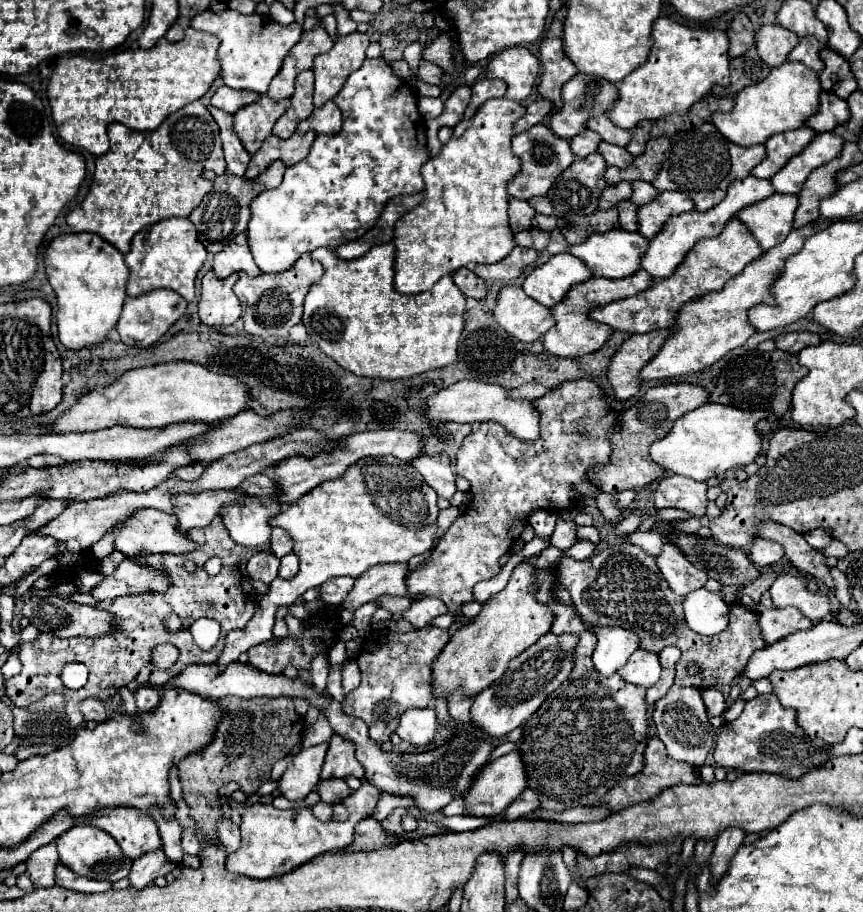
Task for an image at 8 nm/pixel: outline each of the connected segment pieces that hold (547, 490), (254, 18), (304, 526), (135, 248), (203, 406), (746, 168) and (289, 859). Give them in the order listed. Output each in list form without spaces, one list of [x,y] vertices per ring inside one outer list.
[[[580,378],[580,382],[564,382],[564,386],[558,386],[556,390],[546,392],[542,398],[534,400],[536,406],[550,406],[550,418],[544,418],[540,422],[540,438],[536,442],[520,442],[518,438],[512,438],[502,426],[496,426],[496,422],[482,422],[478,430],[472,430],[460,450],[456,460],[456,470],[460,476],[470,480],[470,492],[472,500],[468,508],[456,518],[456,522],[448,528],[448,532],[442,536],[438,546],[432,550],[432,556],[420,564],[406,580],[408,594],[418,596],[436,596],[444,600],[450,612],[458,612],[464,602],[472,602],[472,588],[482,582],[490,580],[500,572],[500,556],[504,556],[512,539],[519,539],[528,524],[528,516],[534,510],[552,510],[562,512],[568,506],[576,506],[582,496],[596,498],[598,488],[592,484],[592,480],[586,476],[594,466],[608,464],[612,444],[608,440],[608,434],[614,432],[620,426],[620,416],[614,412],[600,390],[598,384],[592,380]]]
[[[206,10],[192,20],[192,28],[200,28],[202,32],[214,34],[220,40],[218,62],[222,66],[220,76],[224,84],[234,90],[252,90],[258,94],[266,94],[268,84],[280,72],[280,66],[288,56],[290,48],[302,36],[302,28],[296,22],[282,26],[266,16],[258,14],[244,16],[236,10],[224,10],[224,12]]]
[[[364,458],[340,478],[316,486],[294,504],[282,508],[282,512],[272,518],[270,526],[284,528],[290,534],[294,542],[292,552],[300,558],[300,570],[296,578],[272,580],[268,594],[258,602],[246,628],[226,636],[224,650],[216,660],[218,672],[236,662],[248,648],[270,640],[276,610],[292,606],[308,588],[322,586],[336,576],[358,578],[374,564],[408,562],[412,556],[430,550],[438,518],[436,500],[436,492],[412,464],[402,462],[400,466],[392,466],[382,464],[378,458]]]
[[[166,218],[148,228],[140,230],[134,240],[130,252],[124,256],[124,262],[130,270],[128,282],[126,282],[126,294],[136,298],[144,292],[156,290],[156,288],[168,288],[178,292],[184,300],[194,300],[194,282],[196,276],[206,260],[206,248],[198,240],[196,228],[188,218]]]
[[[166,362],[124,372],[110,386],[94,386],[72,408],[60,414],[46,432],[90,432],[120,426],[162,428],[172,422],[218,422],[248,408],[250,392],[234,376],[210,372],[194,362]]]
[[[712,122],[688,130],[678,132],[670,138],[670,150],[666,152],[664,164],[656,180],[652,182],[658,190],[676,190],[688,194],[696,210],[708,210],[714,208],[726,194],[728,186],[738,180],[750,176],[754,166],[758,166],[766,158],[766,148],[760,146],[734,146],[730,140],[726,140]]]
[[[364,782],[358,790],[353,790],[342,802],[351,805],[351,814],[346,822],[320,822],[312,816],[312,808],[308,806],[298,806],[296,810],[276,810],[272,804],[256,802],[242,812],[242,842],[236,852],[228,854],[228,870],[234,874],[266,880],[292,872],[318,854],[340,850],[352,842],[354,826],[374,812],[378,798],[380,790],[368,782]]]

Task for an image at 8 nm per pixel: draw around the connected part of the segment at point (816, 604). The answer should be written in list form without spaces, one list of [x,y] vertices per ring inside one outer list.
[[[780,574],[772,584],[772,602],[774,608],[794,606],[812,622],[820,622],[826,614],[830,614],[830,600],[824,592],[812,594],[806,588],[804,578],[794,574]]]

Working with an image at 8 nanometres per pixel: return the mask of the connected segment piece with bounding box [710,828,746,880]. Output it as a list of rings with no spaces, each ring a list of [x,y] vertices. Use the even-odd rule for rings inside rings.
[[[728,828],[716,838],[716,846],[714,846],[714,852],[710,856],[712,880],[720,878],[724,874],[724,870],[728,870],[728,864],[730,864],[732,856],[736,854],[736,850],[742,846],[744,836],[746,834],[740,828]]]

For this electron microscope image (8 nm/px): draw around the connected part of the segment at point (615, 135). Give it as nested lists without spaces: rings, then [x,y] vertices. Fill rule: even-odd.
[[[606,114],[590,118],[588,120],[588,128],[598,132],[600,138],[604,138],[604,142],[608,144],[616,144],[616,146],[628,146],[628,142],[632,140],[632,134],[628,130],[620,130]]]

